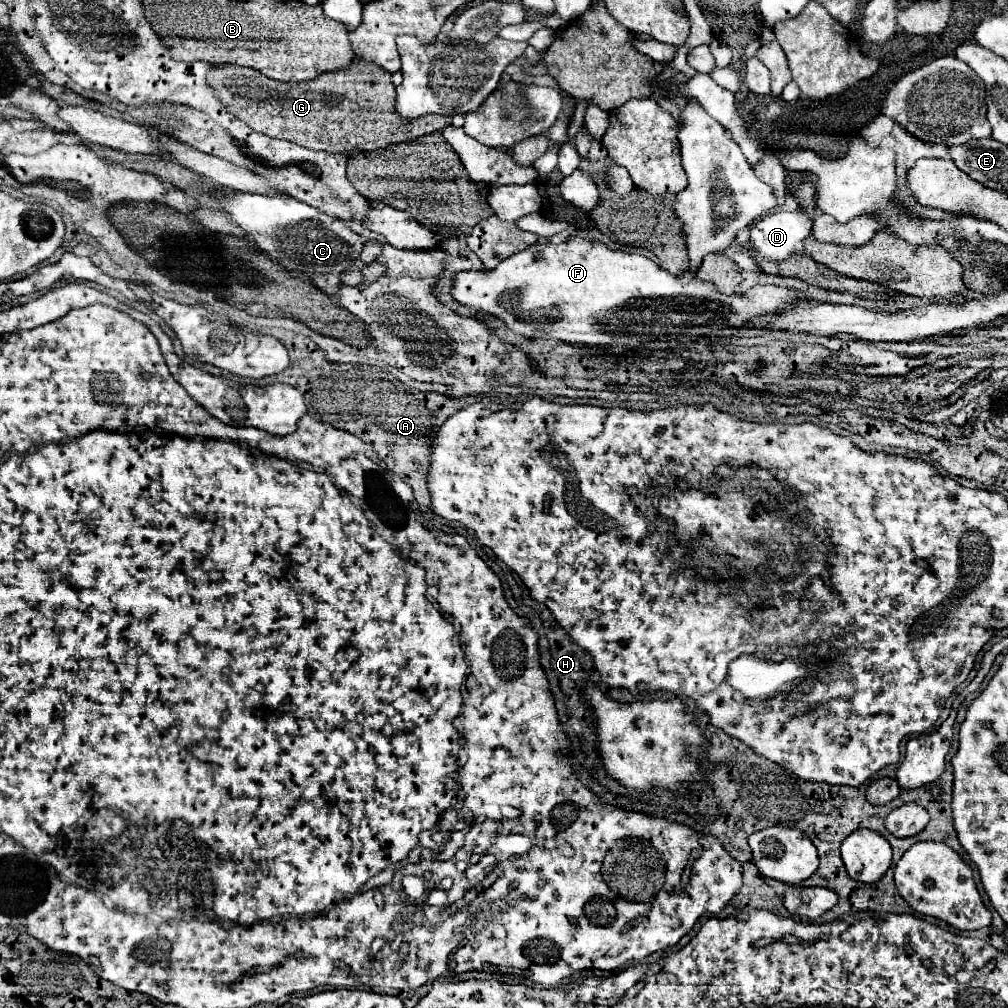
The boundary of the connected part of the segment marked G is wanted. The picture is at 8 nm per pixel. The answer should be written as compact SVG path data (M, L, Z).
M357 58L343 70L323 72L313 80L297 82L297 84L277 82L249 68L241 68L233 64L217 64L213 70L207 72L207 84L209 88L213 88L221 104L225 104L227 112L243 120L255 132L267 134L271 138L283 138L311 150L323 150L327 154L373 152L389 144L399 144L437 132L445 124L451 124L449 116L421 116L417 120L401 120L401 116L397 116L395 112L395 86L391 82L391 76L383 68L377 68L377 64L369 64Z

